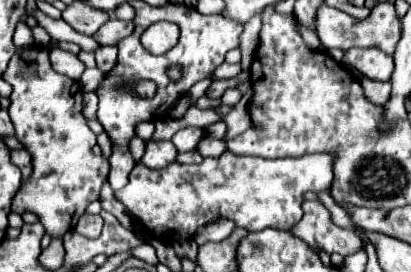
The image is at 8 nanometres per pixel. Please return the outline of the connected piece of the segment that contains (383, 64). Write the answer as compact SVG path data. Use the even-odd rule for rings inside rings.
M353 48L343 56L343 64L353 66L363 76L387 82L393 74L393 58L377 48Z

